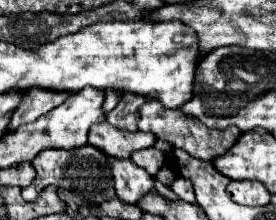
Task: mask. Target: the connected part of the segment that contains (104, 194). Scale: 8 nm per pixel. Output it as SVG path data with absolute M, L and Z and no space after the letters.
M84 144L74 150L44 150L32 160L32 166L36 168L36 178L32 184L38 192L54 184L58 188L76 192L90 204L102 204L116 198L112 170L108 166L108 156L90 144Z

